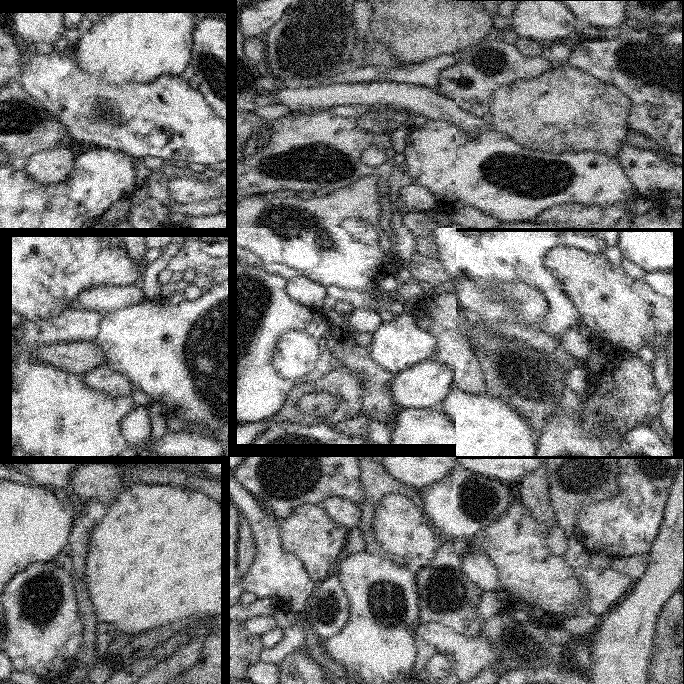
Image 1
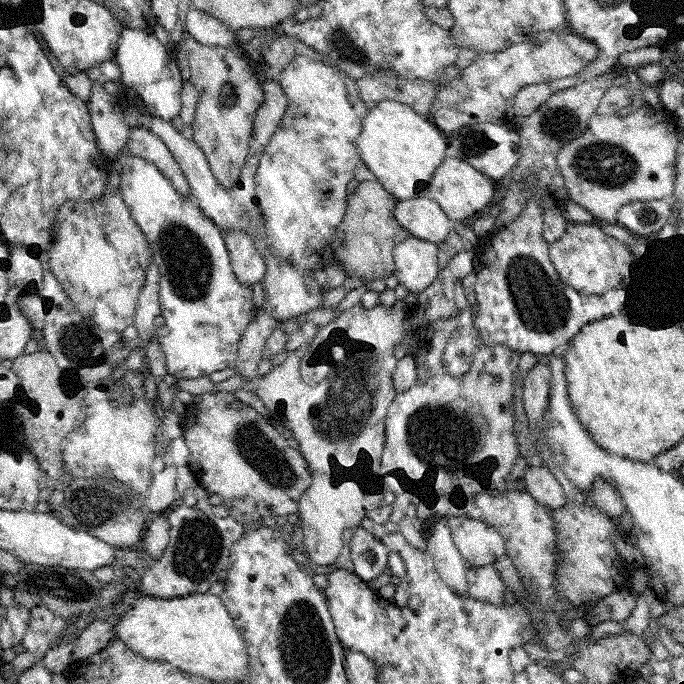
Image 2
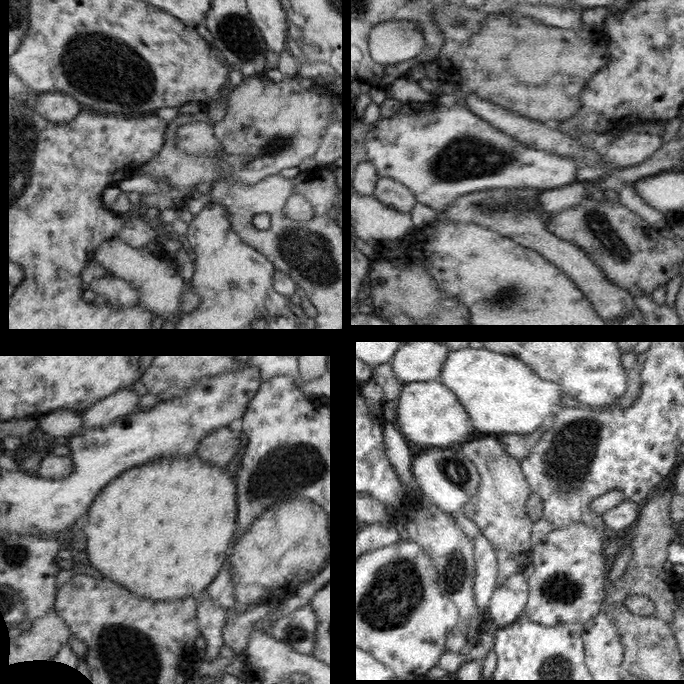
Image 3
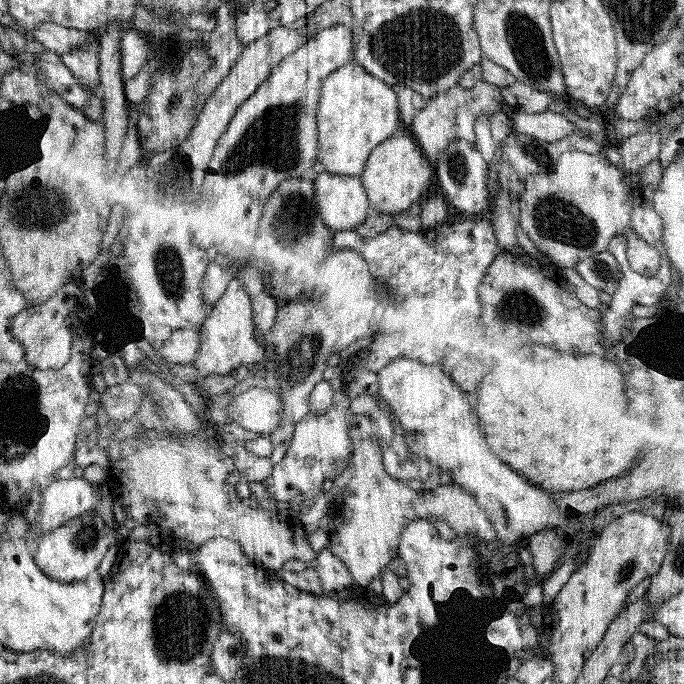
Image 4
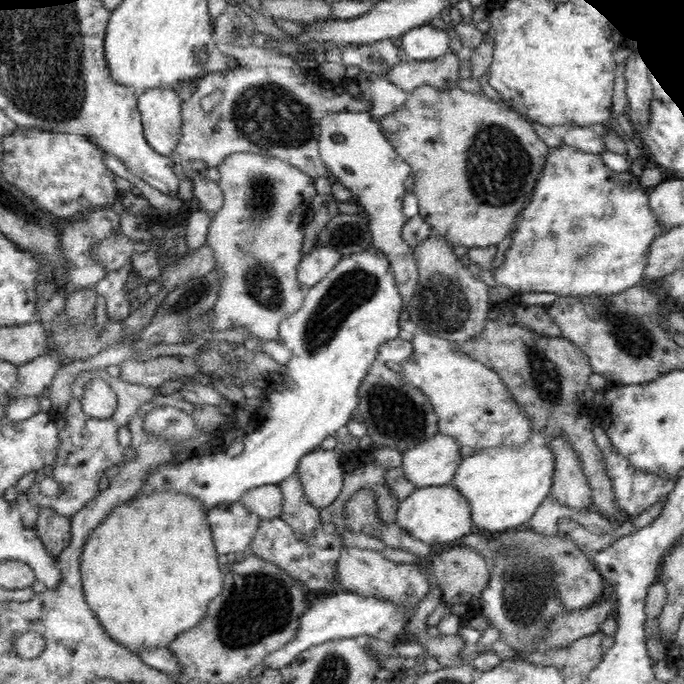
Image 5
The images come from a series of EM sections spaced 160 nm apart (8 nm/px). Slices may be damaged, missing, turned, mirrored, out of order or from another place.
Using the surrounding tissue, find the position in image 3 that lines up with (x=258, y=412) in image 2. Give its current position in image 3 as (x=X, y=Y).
(x=324, y=157)

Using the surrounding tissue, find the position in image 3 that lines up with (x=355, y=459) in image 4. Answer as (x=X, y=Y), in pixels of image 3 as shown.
(x=211, y=291)

